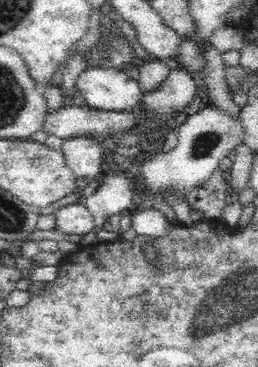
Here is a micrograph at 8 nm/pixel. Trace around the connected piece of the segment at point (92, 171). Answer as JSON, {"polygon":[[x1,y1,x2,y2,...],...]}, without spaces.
{"polygon":[[70,138,62,144,65,163,80,178,98,178,102,176,102,158,104,152,99,143,89,138]]}

